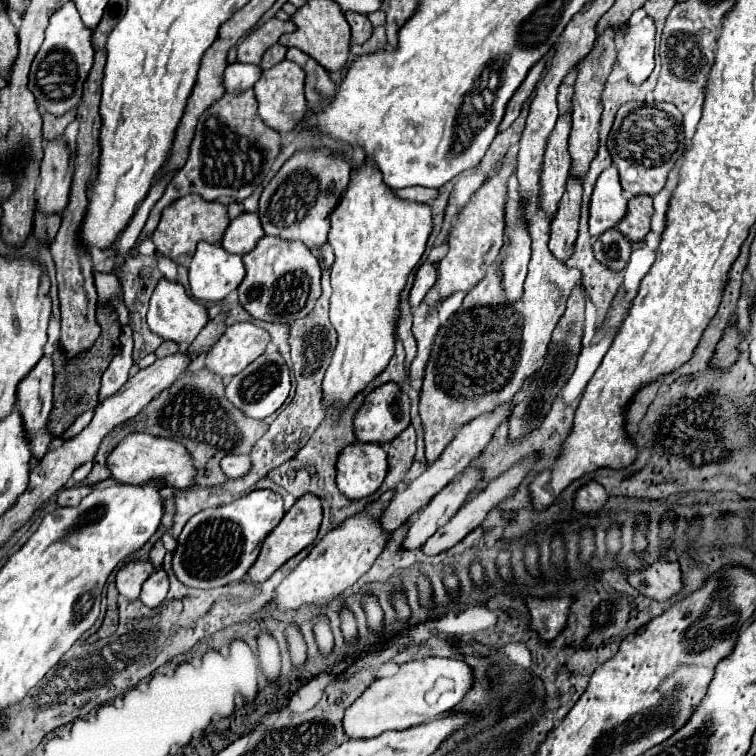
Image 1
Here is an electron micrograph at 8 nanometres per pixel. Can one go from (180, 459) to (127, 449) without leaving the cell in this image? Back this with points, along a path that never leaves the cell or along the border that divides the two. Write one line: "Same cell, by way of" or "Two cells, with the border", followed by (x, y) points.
Same cell, by way of (154, 453)

